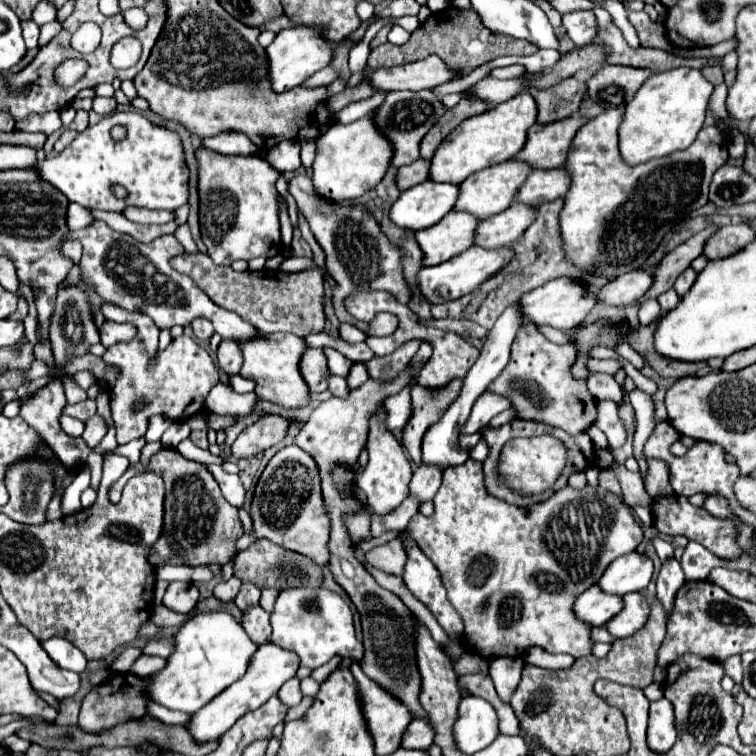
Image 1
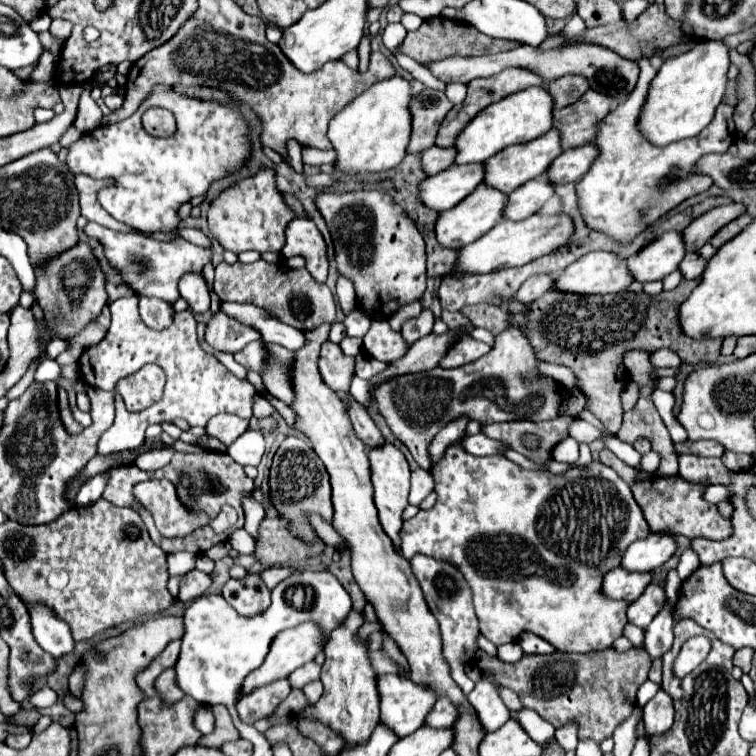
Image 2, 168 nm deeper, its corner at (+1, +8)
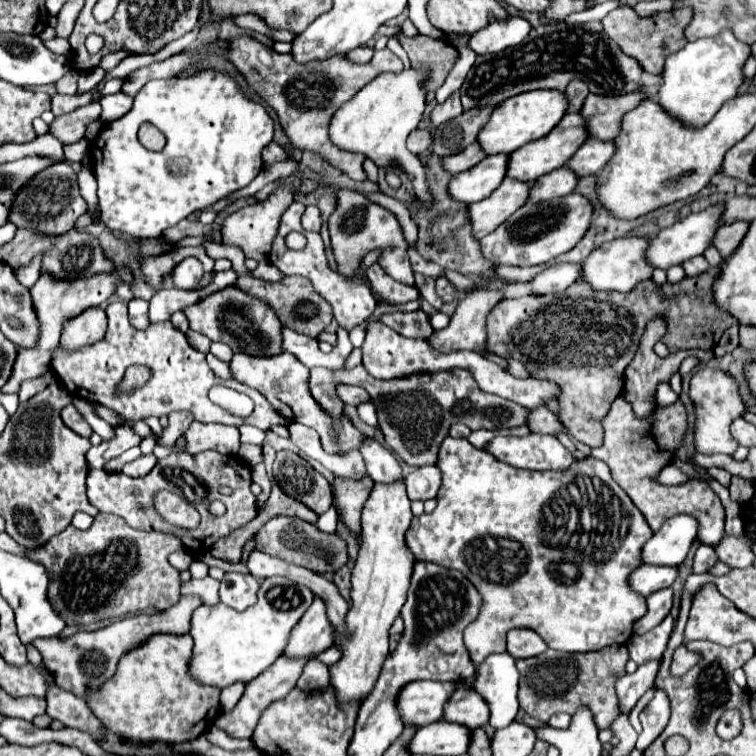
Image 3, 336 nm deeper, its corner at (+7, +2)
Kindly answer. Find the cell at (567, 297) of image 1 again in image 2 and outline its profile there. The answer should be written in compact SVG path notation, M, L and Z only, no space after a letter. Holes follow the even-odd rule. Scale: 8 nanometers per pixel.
M592 251L564 269L564 273L556 279L556 289L580 295L604 295L624 291L632 283L632 273L622 255L610 251Z

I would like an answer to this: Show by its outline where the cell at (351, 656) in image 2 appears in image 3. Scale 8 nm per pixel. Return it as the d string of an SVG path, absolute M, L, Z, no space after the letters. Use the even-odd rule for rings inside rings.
M404 479L398 481L398 485L374 485L368 501L362 509L362 547L352 571L352 607L346 613L346 633L334 631L334 645L342 651L342 657L338 663L330 665L330 687L336 693L336 701L348 703L348 701L364 701L372 689L374 681L378 679L378 673L382 669L382 661L388 655L388 629L392 627L394 619L400 615L400 609L406 601L406 591L410 587L410 575L414 565L414 555L404 545L404 533L410 527L412 511L410 511L410 499L406 497L406 485Z

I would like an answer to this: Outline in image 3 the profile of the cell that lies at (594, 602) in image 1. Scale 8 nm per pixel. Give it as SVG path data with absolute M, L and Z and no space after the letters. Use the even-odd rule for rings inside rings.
M642 565L628 577L630 589L634 589L638 595L648 597L650 593L670 587L676 579L676 567L654 567L654 565Z

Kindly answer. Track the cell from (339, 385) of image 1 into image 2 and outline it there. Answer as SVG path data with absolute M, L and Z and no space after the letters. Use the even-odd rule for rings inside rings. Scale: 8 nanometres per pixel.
M352 401L350 407L348 407L348 415L350 415L350 419L352 419L352 427L354 427L358 439L360 439L368 449L376 449L376 447L382 447L382 445L386 443L384 435L380 433L380 429L374 425L374 421L372 421L370 415L368 415L368 411L366 411L360 403Z

